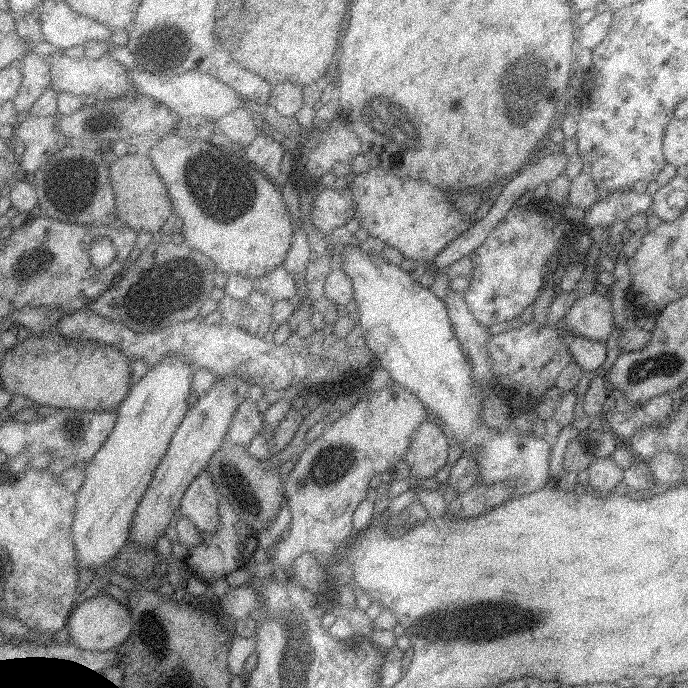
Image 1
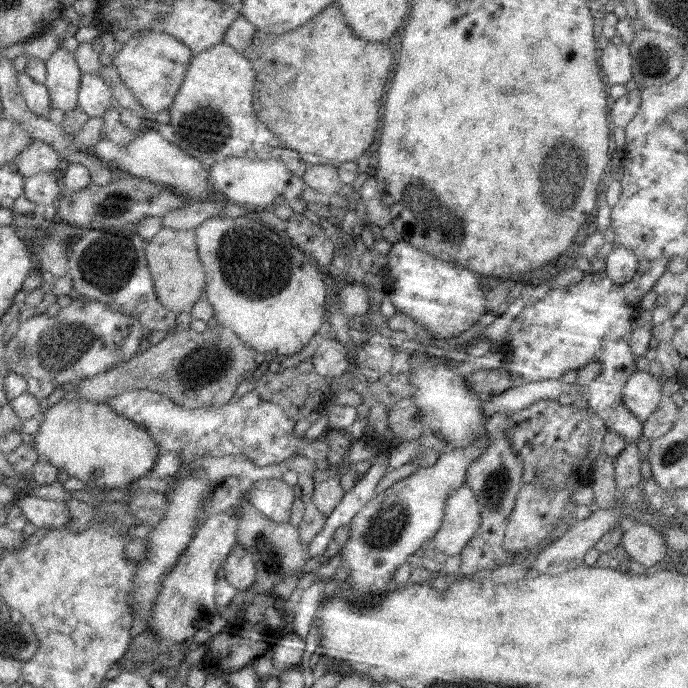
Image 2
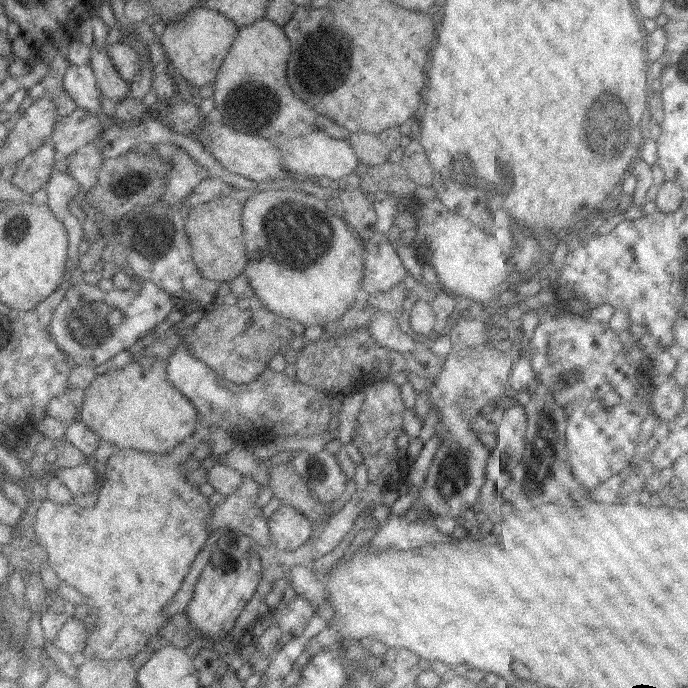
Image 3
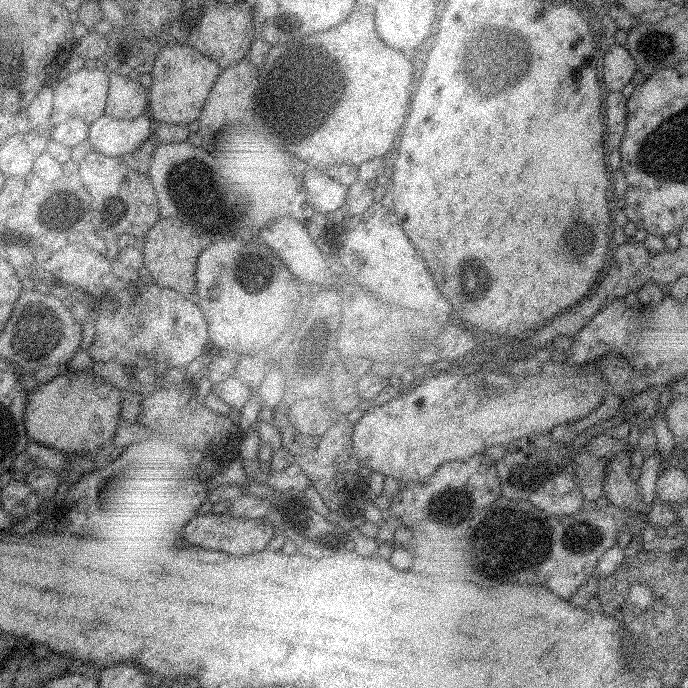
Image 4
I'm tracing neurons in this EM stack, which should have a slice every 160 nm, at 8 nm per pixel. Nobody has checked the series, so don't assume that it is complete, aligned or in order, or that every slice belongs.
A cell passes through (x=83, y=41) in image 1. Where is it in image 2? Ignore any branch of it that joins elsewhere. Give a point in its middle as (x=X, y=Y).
(x=97, y=96)

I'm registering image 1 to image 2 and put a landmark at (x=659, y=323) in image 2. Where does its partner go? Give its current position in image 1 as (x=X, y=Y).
(x=622, y=248)

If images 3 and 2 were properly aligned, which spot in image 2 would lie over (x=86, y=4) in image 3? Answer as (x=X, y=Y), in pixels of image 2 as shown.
(x=51, y=28)

